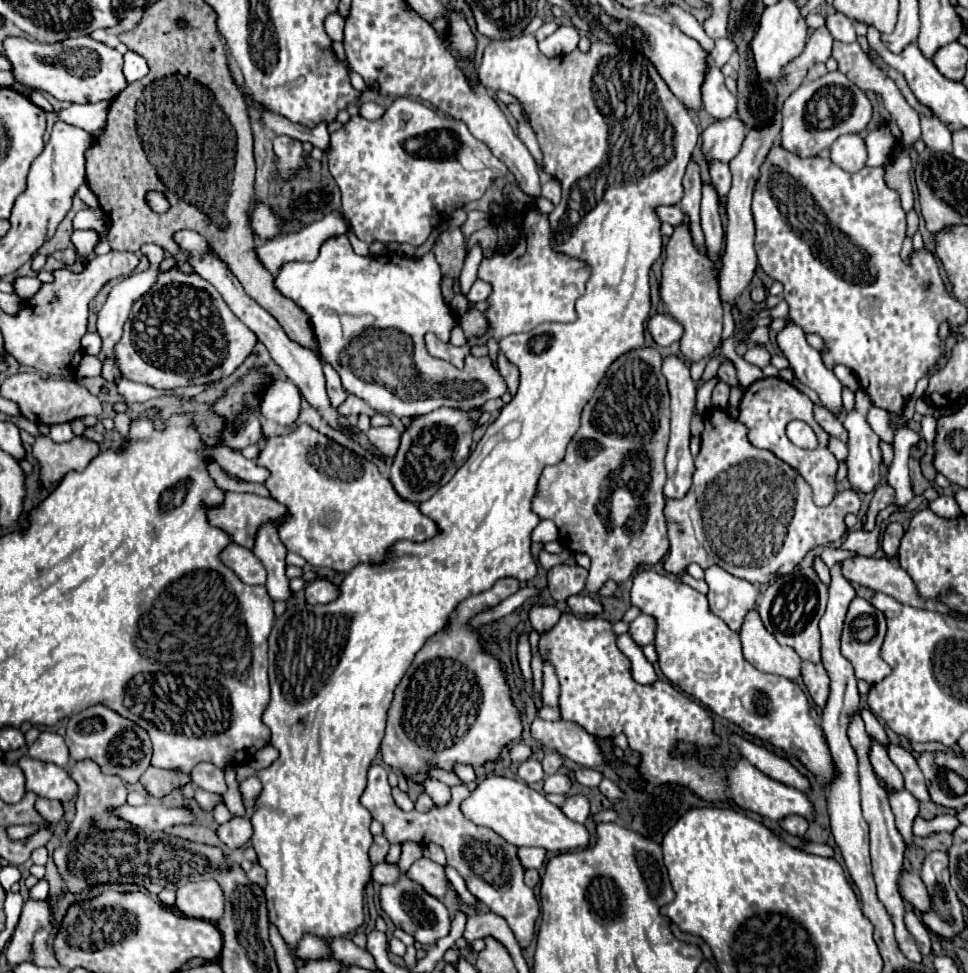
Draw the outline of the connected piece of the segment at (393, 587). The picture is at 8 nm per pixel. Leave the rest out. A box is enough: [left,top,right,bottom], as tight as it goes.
[250,35,698,949]

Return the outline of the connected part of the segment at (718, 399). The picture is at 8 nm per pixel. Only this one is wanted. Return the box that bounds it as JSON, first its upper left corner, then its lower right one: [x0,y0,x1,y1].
[712,385,730,409]

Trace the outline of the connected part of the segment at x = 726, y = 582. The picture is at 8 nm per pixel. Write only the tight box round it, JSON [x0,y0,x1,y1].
[706,565,758,631]

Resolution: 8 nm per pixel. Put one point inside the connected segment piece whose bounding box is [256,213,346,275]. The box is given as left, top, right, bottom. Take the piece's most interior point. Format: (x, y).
(303, 245)

